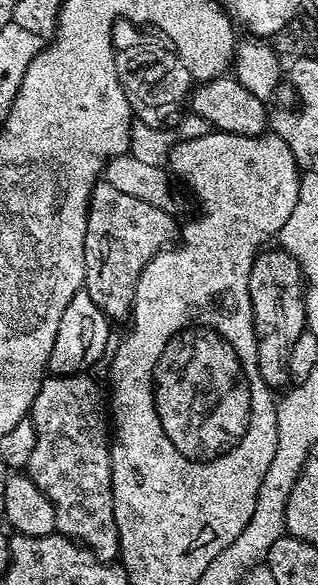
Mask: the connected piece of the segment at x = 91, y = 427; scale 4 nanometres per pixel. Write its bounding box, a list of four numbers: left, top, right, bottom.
[26,375,120,562]

